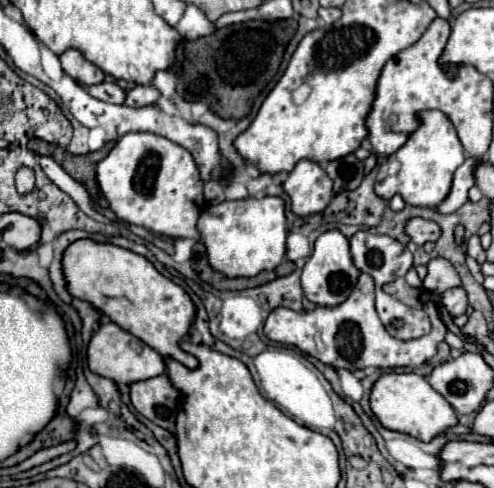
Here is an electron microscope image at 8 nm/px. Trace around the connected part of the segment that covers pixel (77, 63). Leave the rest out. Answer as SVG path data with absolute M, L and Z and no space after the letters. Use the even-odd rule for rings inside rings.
M74 49L66 51L64 55L60 55L60 61L62 61L64 73L70 75L80 85L86 85L86 87L98 85L106 77L98 67L94 67L90 61L82 59L82 55L78 51L74 51Z

